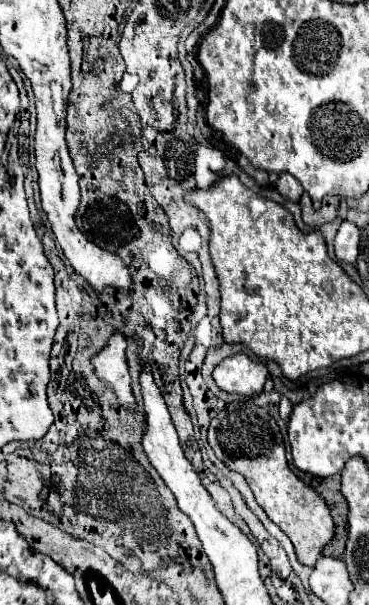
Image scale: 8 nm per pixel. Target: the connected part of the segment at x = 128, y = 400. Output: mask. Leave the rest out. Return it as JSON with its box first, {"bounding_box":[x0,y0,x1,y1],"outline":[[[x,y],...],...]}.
{"bounding_box":[92,330,138,412],"outline":[[[116,330],[110,336],[108,344],[92,356],[92,366],[96,376],[114,390],[118,402],[124,408],[136,412],[138,404],[132,392],[132,382],[130,382],[130,372],[126,362],[126,336]]]}

